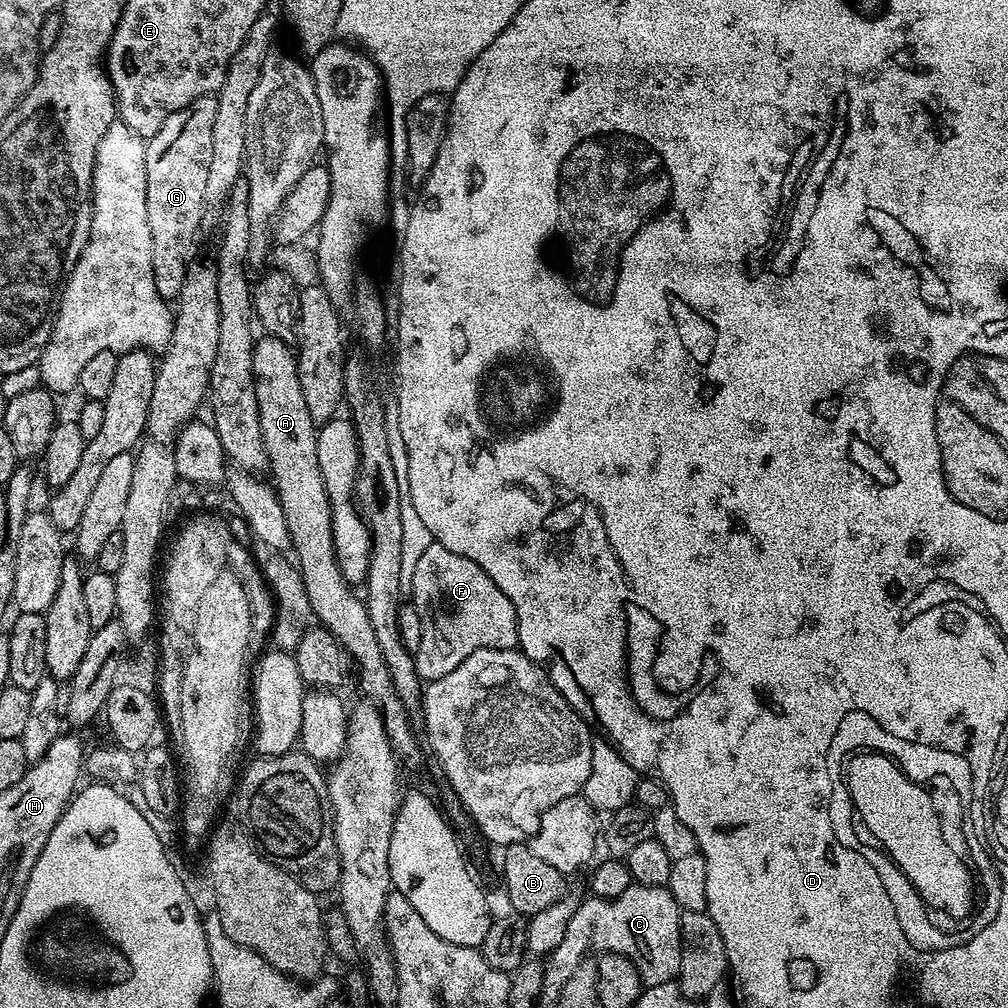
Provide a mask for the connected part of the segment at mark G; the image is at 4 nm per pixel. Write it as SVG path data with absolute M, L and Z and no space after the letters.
M215 95L203 96L170 114L170 118L162 122L162 130L146 142L146 214L150 214L154 286L158 286L160 297L169 302L179 297L190 262L197 259L196 239L204 224L206 178L210 175L217 114Z

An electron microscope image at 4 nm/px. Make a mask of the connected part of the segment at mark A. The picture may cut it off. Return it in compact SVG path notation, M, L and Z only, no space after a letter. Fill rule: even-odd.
M264 334L257 339L254 350L254 390L258 394L258 418L262 422L262 442L266 446L268 468L272 472L276 496L280 499L282 510L286 514L288 526L287 537L292 540L292 548L296 551L302 582L306 586L306 594L310 594L310 606L313 617L338 641L345 653L356 663L360 671L360 688L367 699L380 710L384 720L386 734L390 738L390 746L397 757L417 755L418 736L412 731L412 719L402 706L398 694L394 690L394 682L390 682L390 670L386 670L386 662L382 658L382 650L378 650L378 642L374 639L374 626L370 622L370 614L366 610L363 599L354 593L353 585L346 577L336 561L334 550L334 530L332 529L332 504L328 501L326 486L322 478L322 466L318 466L318 442L316 433L318 425L310 418L310 410L306 410L306 401L302 395L302 382L298 382L298 366L296 352L287 340Z

